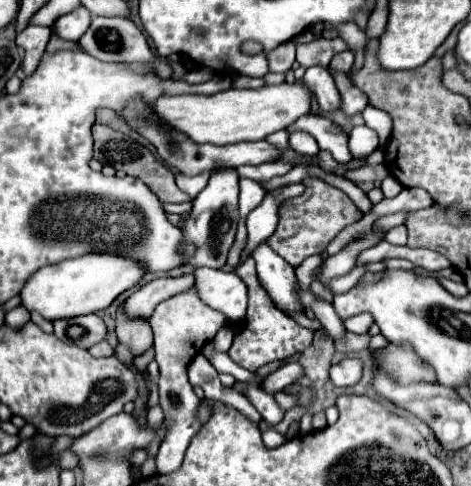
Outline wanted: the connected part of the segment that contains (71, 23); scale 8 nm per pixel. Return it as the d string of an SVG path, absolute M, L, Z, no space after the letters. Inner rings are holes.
M80 5L80 7L76 7L74 11L62 15L62 17L56 21L56 33L58 33L62 39L78 41L78 39L86 33L90 21L92 21L90 11L88 11L84 5Z

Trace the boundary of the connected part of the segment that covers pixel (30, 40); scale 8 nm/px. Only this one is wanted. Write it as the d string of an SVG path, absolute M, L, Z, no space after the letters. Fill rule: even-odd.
M28 25L16 37L16 43L20 47L24 47L24 51L26 51L24 61L22 61L22 71L26 75L30 75L34 71L34 67L38 67L38 61L44 55L48 39L50 39L50 27L38 27L38 25Z

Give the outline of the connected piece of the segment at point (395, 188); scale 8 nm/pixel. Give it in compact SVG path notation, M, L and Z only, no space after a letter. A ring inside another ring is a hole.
M388 175L388 177L382 181L382 191L384 191L384 197L396 197L396 195L402 191L402 185L400 185L392 175Z

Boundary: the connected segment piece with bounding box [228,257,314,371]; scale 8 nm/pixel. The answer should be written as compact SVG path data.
M246 257L236 269L234 273L246 283L248 291L248 311L242 323L242 329L234 335L234 343L228 351L228 355L244 369L248 371L256 371L262 365L270 363L270 361L278 361L278 359L288 359L296 353L302 353L304 349L308 349L312 345L314 339L314 331L312 329L304 329L300 327L290 315L282 313L276 309L276 305L272 303L272 299L266 295L266 291L262 289L258 275L256 275L256 265L252 257Z

